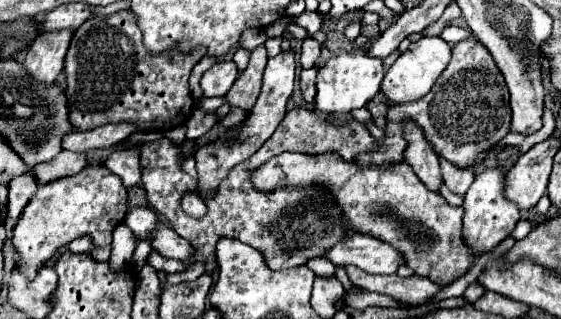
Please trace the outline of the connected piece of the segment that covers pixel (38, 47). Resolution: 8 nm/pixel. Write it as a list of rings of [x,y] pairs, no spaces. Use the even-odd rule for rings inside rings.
[[[62,28],[38,34],[26,52],[24,66],[32,78],[40,82],[54,82],[64,68],[64,56],[68,52],[74,28]]]

